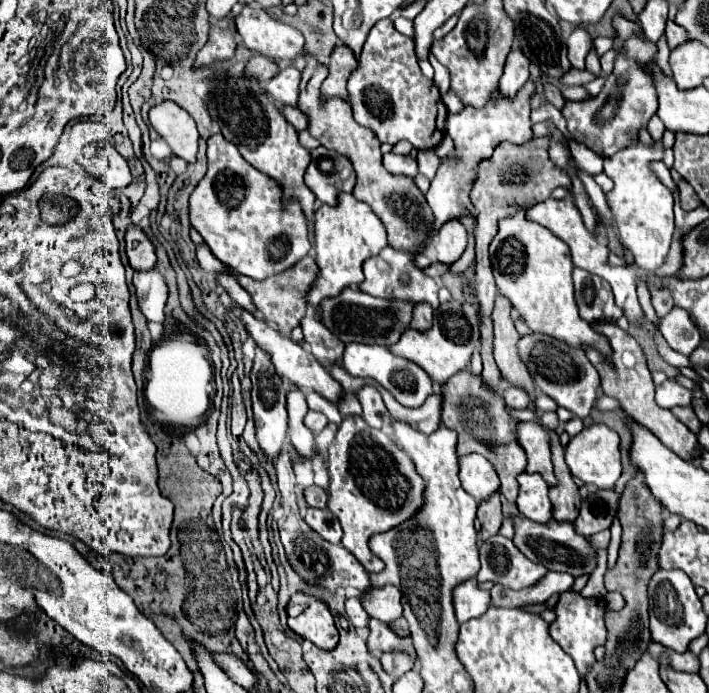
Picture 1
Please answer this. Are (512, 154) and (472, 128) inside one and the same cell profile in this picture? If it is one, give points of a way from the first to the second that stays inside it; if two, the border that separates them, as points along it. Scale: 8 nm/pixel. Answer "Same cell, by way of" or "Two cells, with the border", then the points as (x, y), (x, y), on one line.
Two cells, with the border (470, 191), (476, 179), (479, 161), (489, 158), (499, 143), (508, 142)

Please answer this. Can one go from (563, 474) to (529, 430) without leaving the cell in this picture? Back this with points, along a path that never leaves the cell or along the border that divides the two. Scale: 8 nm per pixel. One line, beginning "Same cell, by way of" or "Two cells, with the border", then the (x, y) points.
Two cells, with the border (546, 429), (547, 433), (549, 434), (551, 459), (554, 467), (554, 474), (556, 477), (556, 485), (549, 487)

